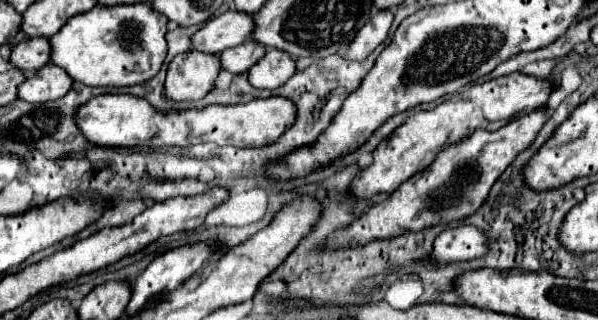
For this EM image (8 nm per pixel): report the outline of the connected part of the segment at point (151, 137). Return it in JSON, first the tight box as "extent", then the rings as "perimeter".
{"extent":[75,94,295,148],"perimeter":[[[103,94],[91,98],[75,110],[75,124],[87,142],[97,146],[189,146],[215,142],[219,146],[259,148],[275,142],[291,124],[295,124],[295,104],[281,96],[255,98],[245,104],[213,104],[203,110],[161,114],[147,100],[129,94]]]}

